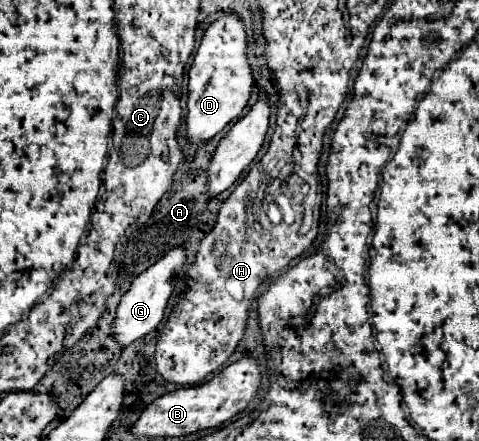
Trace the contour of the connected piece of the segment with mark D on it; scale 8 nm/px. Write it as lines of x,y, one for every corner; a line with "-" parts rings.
222,16
206,28
194,62
188,70
186,138
192,144
212,140
226,124
236,120
250,98
252,70
246,56
246,32
238,16

